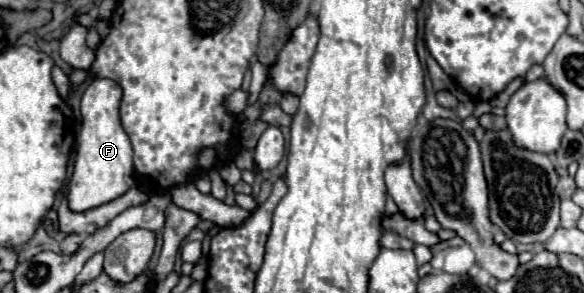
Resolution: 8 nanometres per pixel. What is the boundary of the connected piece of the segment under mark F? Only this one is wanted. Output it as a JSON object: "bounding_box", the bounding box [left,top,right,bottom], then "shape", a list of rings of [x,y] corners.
{"bounding_box":[67,78,135,212],"shape":[[[93,78],[81,96],[83,126],[77,136],[79,148],[67,192],[69,208],[73,208],[73,212],[85,212],[89,208],[107,204],[125,194],[135,184],[133,150],[119,120],[119,102],[121,86],[109,78]]]}

